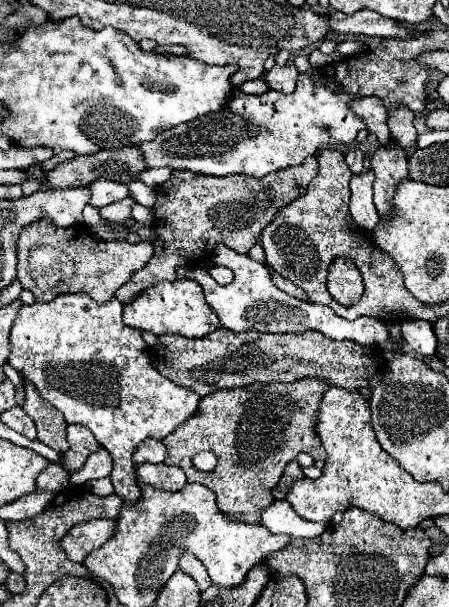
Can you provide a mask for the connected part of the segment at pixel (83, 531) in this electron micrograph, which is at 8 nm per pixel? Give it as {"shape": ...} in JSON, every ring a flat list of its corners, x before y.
{"shape":[[89,520,73,526,63,538,61,548,71,562,83,562,83,558,105,544,115,532,115,520]]}

